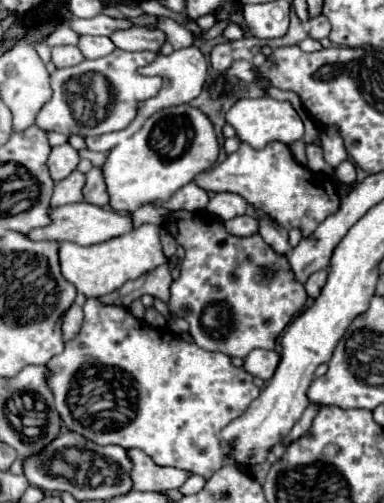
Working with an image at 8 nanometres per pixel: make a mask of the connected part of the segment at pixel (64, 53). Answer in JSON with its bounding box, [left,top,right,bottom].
[51,46,83,68]

